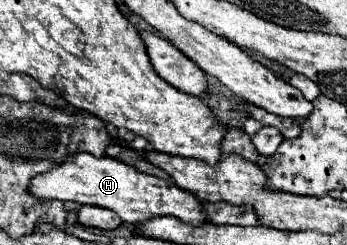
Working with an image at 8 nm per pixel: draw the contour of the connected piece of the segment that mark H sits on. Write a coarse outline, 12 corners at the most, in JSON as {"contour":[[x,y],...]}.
{"contour":[[70,155],[28,183],[44,201],[114,211],[138,225],[206,223],[202,203],[110,157]]}

